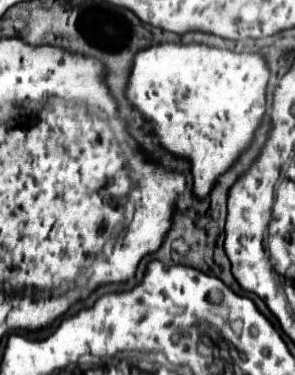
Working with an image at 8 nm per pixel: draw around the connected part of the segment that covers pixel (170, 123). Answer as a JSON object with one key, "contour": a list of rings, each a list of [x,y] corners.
{"contour":[[[159,44],[141,50],[133,60],[127,96],[131,104],[153,124],[161,144],[177,156],[191,160],[193,192],[199,198],[209,196],[215,180],[249,146],[253,130],[259,128],[265,114],[265,86],[271,72],[257,52],[233,52],[209,48],[205,44]]]}

